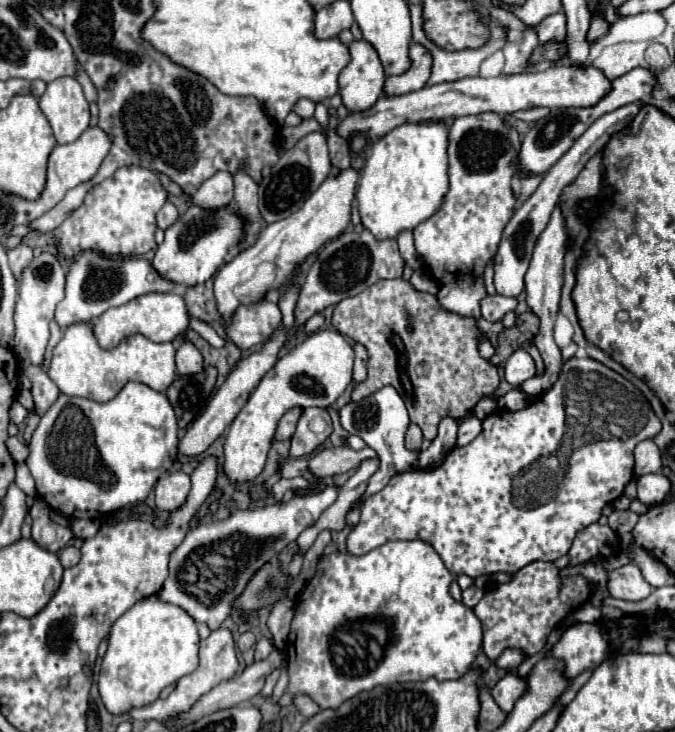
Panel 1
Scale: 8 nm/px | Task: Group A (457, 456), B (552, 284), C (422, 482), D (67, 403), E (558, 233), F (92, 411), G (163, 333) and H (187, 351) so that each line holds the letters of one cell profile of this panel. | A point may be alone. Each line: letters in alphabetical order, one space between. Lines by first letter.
A C
B E
D F
G
H

